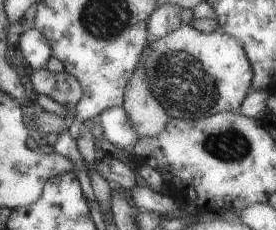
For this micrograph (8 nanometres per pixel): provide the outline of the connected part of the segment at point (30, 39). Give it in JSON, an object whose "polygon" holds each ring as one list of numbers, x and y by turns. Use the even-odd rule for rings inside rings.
{"polygon":[[36,28,20,33,18,45,16,55,28,70,44,69,52,57,47,39]]}

